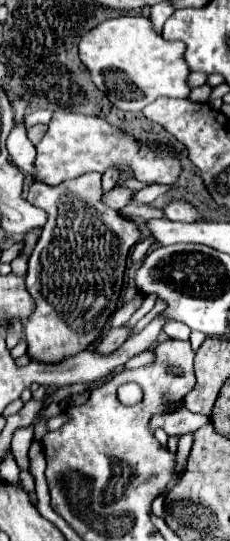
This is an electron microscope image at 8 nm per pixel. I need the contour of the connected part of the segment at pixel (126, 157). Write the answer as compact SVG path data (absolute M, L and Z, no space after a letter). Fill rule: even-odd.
M70 111L54 113L44 139L36 145L36 151L36 181L48 185L58 185L90 171L104 173L110 167L128 169L134 179L142 183L174 183L182 173L182 165L178 159L180 155L174 147L158 141L144 145L100 117Z

